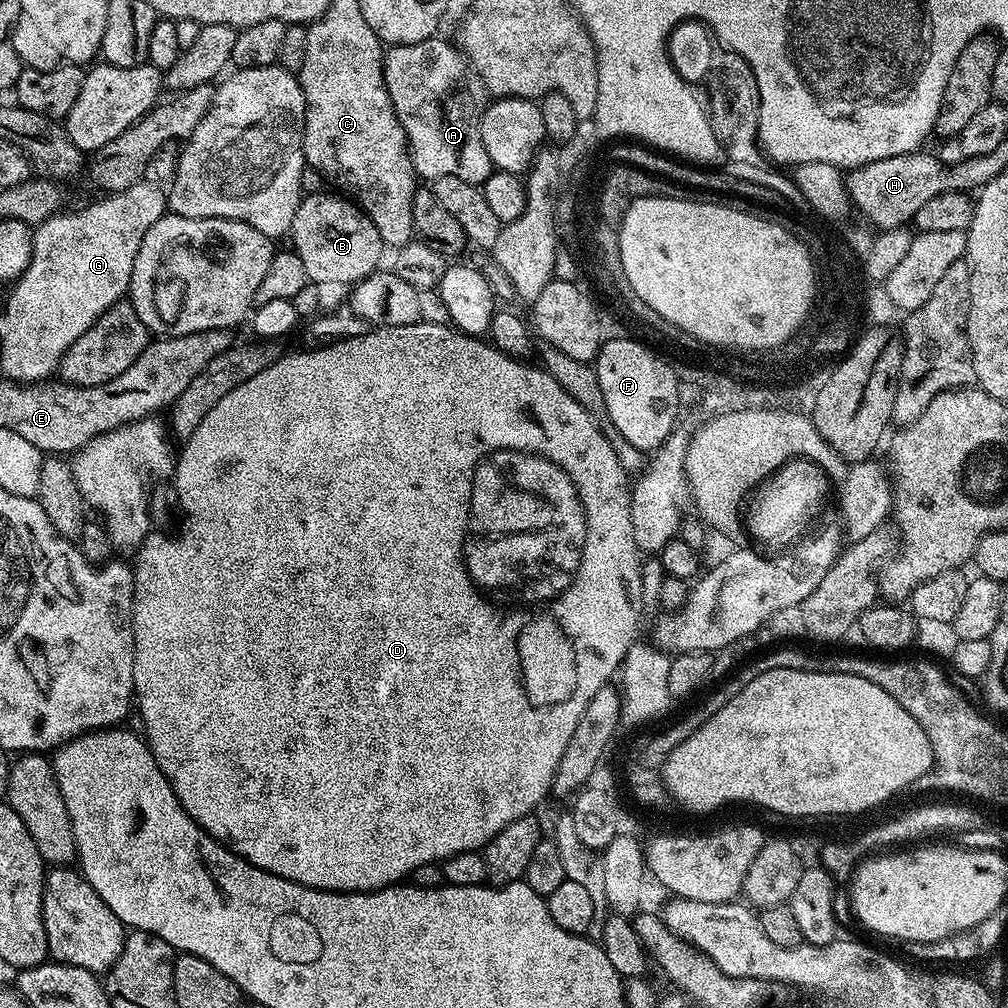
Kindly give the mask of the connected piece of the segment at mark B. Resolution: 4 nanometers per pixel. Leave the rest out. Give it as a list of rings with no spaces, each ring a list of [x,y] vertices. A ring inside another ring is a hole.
[[[323,190],[305,195],[294,214],[291,247],[302,258],[309,281],[317,286],[345,284],[351,286],[364,280],[381,267],[380,259],[386,253],[378,226],[351,199]],[[336,195],[336,196],[331,196]]]

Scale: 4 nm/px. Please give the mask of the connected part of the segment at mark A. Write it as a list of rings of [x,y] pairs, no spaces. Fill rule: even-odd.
[[[440,39],[389,47],[384,57],[386,90],[408,139],[412,165],[421,181],[453,176],[483,186],[494,169],[480,137],[482,103],[472,89],[474,76],[463,52],[455,43],[447,44]]]

